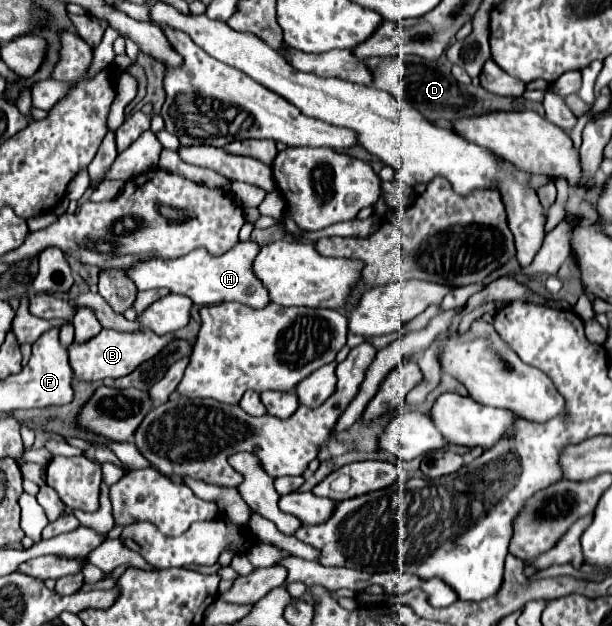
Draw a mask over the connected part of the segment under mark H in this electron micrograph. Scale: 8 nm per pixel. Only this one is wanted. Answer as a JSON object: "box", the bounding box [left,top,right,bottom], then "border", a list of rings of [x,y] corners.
{"box":[127,240,271,308],"border":[[[253,240],[247,242],[237,242],[229,252],[223,256],[211,256],[207,250],[199,248],[193,250],[181,258],[175,260],[163,260],[163,258],[151,258],[145,262],[135,264],[133,268],[127,270],[129,278],[135,282],[137,290],[151,290],[151,288],[169,288],[175,294],[189,296],[193,304],[201,306],[211,306],[219,302],[241,302],[251,308],[263,308],[271,304],[267,298],[267,288],[259,278],[251,274],[251,262],[255,260],[255,254],[259,254],[261,246]]]}

